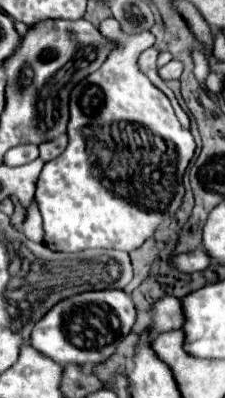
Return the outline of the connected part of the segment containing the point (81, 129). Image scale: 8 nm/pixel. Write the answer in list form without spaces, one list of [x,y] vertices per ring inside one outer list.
[[[113,17],[104,20],[99,31],[116,44],[116,49],[98,71],[72,89],[68,147],[62,155],[44,165],[36,183],[36,203],[44,219],[44,245],[52,251],[74,253],[86,249],[138,249],[154,235],[168,215],[180,209],[184,197],[182,175],[196,149],[190,131],[180,127],[168,97],[138,69],[138,55],[154,45],[154,35],[126,35],[118,29]]]

